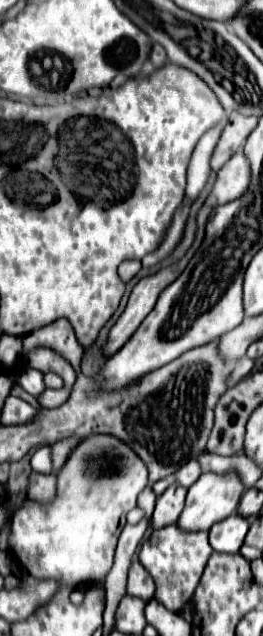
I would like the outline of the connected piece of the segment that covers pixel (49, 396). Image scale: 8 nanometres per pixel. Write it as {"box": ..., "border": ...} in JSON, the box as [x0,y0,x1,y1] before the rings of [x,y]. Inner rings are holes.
{"box":[38,390,64,408],"border":[[[46,390],[44,394],[38,396],[38,404],[42,408],[58,408],[64,404],[64,400],[60,400],[60,394],[54,392],[54,390]]]}

